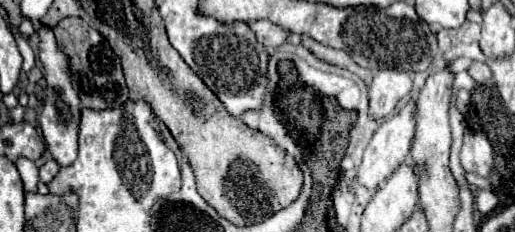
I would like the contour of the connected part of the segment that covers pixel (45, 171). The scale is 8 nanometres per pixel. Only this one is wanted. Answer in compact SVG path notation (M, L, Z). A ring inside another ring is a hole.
M48 157L46 163L40 167L40 181L48 183L48 181L58 173L58 169L60 169L60 165L58 165L52 157Z

